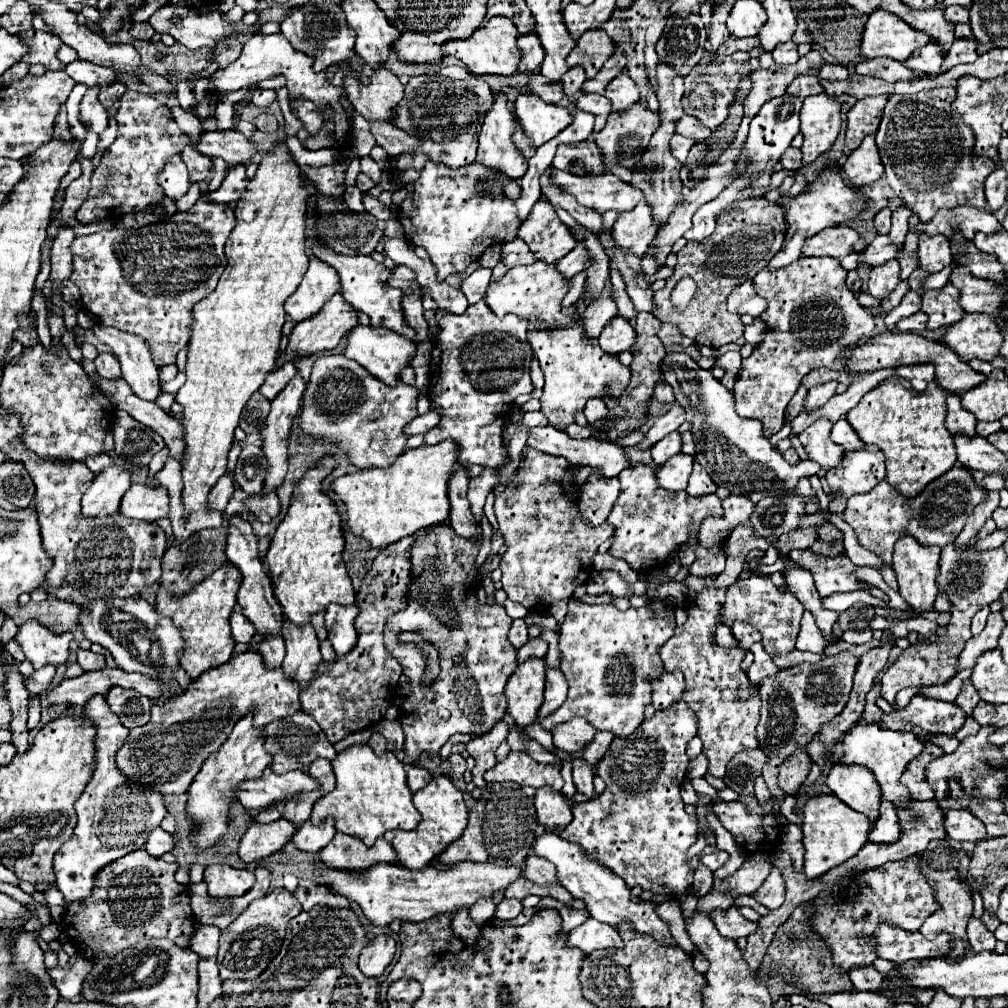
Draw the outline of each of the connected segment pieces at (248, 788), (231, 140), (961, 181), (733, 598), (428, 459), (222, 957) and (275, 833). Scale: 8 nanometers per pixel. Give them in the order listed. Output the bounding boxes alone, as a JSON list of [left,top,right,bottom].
[[235,767,317,811],[195,131,257,165],[877,87,985,221],[721,573,805,655],[333,441,459,547],[217,889,301,979],[239,819,293,863]]

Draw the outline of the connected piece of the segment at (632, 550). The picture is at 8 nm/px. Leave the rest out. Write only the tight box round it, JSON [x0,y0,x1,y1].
[607,465,723,573]

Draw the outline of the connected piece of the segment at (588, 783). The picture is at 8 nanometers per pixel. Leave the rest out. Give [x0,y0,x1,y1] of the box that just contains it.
[573,757,595,799]

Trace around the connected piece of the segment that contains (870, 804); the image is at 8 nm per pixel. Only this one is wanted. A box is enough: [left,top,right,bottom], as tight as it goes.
[827,763,881,821]

